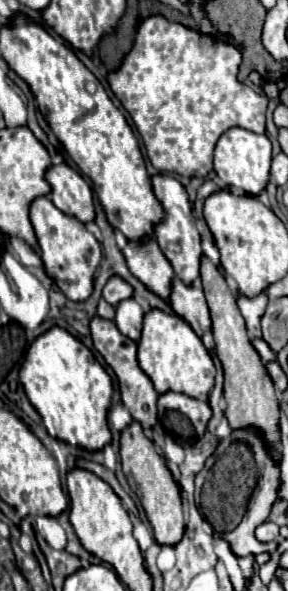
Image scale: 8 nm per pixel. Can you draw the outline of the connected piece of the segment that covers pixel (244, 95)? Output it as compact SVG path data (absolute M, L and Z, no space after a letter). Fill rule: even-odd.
M149 16L145 20L139 22L137 26L137 34L135 34L135 42L131 46L131 50L125 54L121 66L113 72L107 74L107 82L111 86L111 92L115 94L115 98L123 104L123 108L129 112L131 120L135 122L141 138L143 138L143 144L145 144L145 150L147 150L147 156L151 160L151 164L159 170L159 172L175 172L175 174L181 174L181 176L187 176L187 178L205 178L211 170L213 170L213 148L219 140L221 134L225 134L229 128L245 128L249 132L255 132L255 134L263 134L265 132L265 110L267 110L267 96L263 94L257 94L253 88L249 88L247 84L239 82L237 80L237 70L239 70L239 64L241 64L241 52L231 46L231 44L225 44L225 42L219 42L217 38L209 36L209 34L203 34L203 32L197 32L197 30L191 30L183 24L177 24L177 22L167 22L163 16Z

